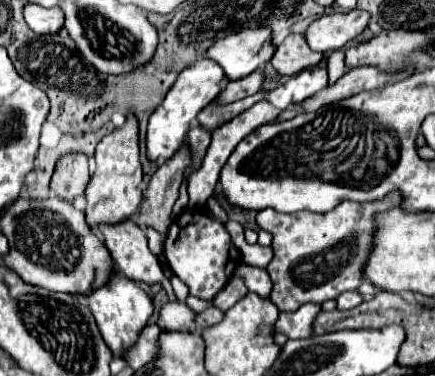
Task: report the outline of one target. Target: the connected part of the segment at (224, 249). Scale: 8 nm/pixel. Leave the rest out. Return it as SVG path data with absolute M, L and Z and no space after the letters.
M186 209L178 219L174 219L166 235L164 255L169 268L190 287L190 295L200 299L212 299L232 279L242 263L240 251L232 245L226 225L212 221L208 213L200 213L200 209Z

